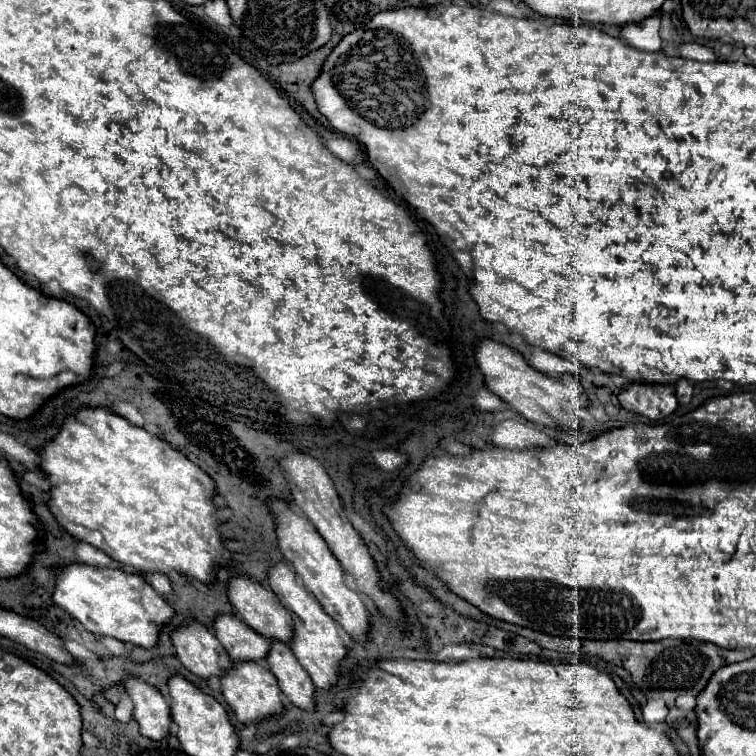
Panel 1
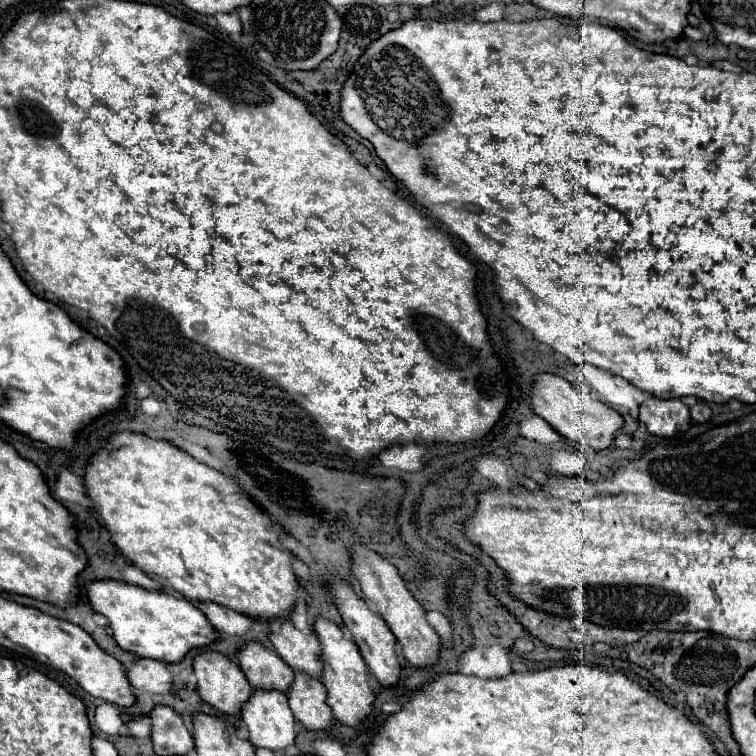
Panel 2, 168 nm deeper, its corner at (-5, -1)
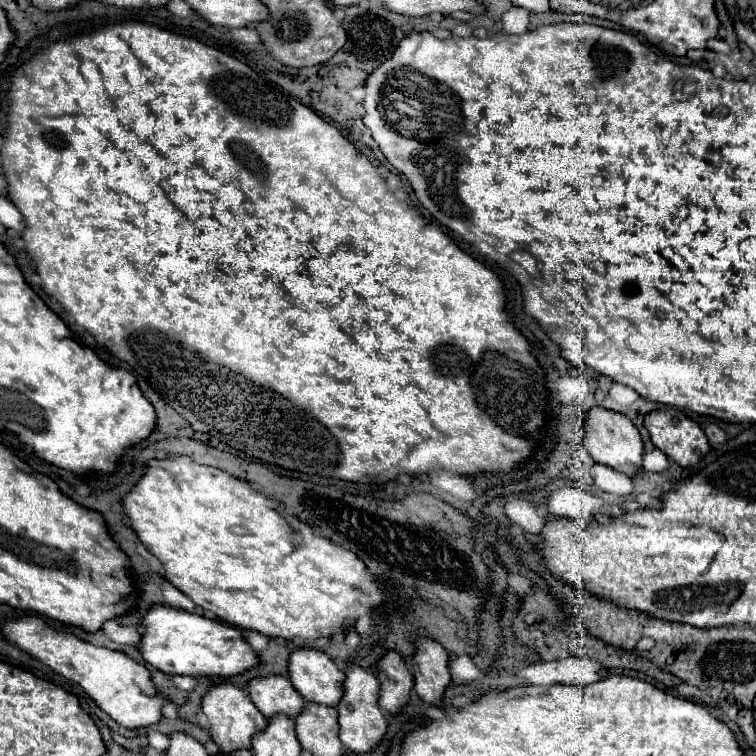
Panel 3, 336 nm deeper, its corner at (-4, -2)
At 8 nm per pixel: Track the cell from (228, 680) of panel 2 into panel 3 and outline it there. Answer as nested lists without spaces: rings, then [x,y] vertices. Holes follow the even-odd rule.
[[[220,683],[220,685],[212,687],[202,699],[202,711],[208,717],[212,741],[218,745],[220,753],[224,753],[224,755],[234,753],[238,749],[250,751],[252,749],[252,737],[268,725],[266,717],[254,707],[250,697],[242,689],[234,687],[232,683]]]

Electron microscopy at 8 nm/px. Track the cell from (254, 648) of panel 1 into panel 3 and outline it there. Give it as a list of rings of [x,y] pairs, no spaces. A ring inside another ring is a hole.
[[[282,675],[254,679],[248,685],[248,695],[266,719],[280,713],[288,715],[290,719],[296,719],[306,707],[306,701],[292,687],[292,683]]]

